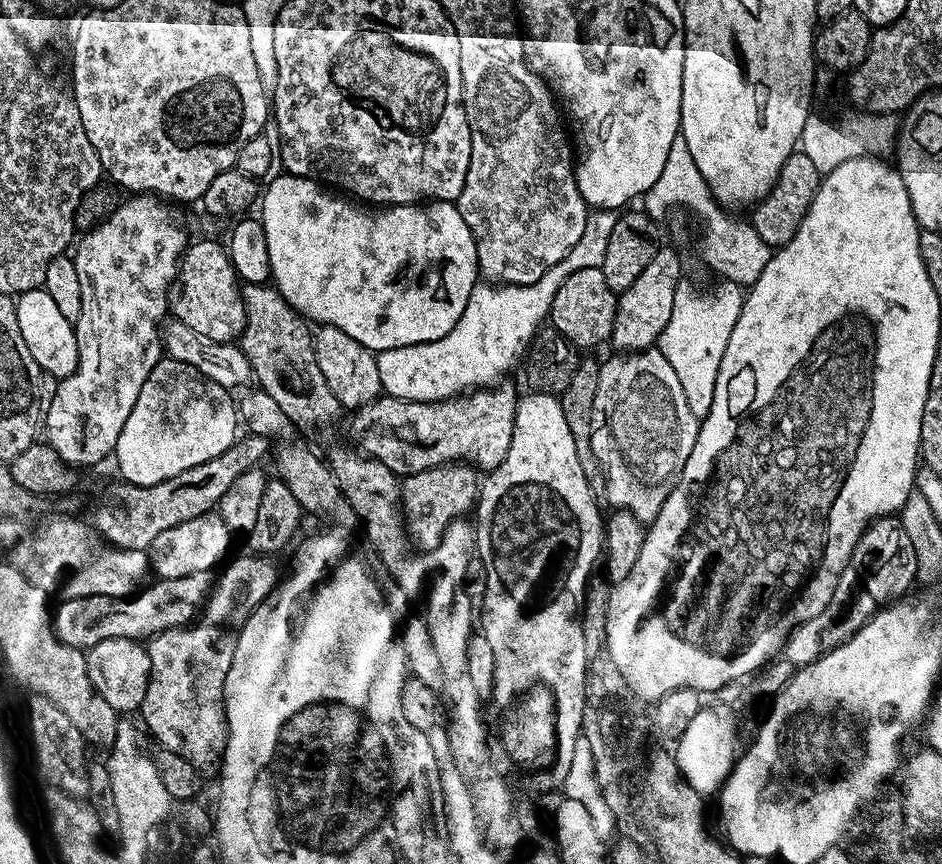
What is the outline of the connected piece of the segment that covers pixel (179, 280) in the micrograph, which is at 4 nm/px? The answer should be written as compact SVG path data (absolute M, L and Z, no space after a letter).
M200 240L197 242L189 243L188 247L184 250L184 255L180 257L180 270L176 273L174 282L168 291L168 310L169 313L177 320L186 326L190 326L190 330L194 330L194 334L202 334L202 338L210 338L210 342L222 342L223 344L230 344L239 341L240 336L244 333L244 323L246 322L246 310L244 309L244 294L242 291L242 281L237 276L232 260L228 257L227 247L223 243L220 244L216 240Z

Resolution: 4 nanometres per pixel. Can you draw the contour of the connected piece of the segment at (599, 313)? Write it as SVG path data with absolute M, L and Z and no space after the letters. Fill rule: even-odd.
M600 268L574 270L574 274L570 274L570 278L562 282L562 286L558 286L558 294L554 294L550 313L551 327L577 349L592 348L611 337L617 299L617 293L606 286L606 274L602 274Z

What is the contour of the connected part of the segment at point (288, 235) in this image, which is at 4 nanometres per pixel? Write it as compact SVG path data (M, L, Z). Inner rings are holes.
M291 174L279 175L273 175L267 181L268 189L265 192L263 189L262 199L258 204L258 209L260 208L258 218L266 230L266 250L270 250L270 270L272 271L271 283L295 312L299 312L313 325L329 324L342 330L342 334L350 334L350 338L354 338L354 342L358 342L363 348L368 348L373 354L402 346L434 342L438 338L450 334L450 330L454 330L458 318L462 318L462 310L466 310L466 302L470 302L470 294L478 283L474 234L470 234L470 226L466 226L466 222L462 222L462 214L457 210L455 203L437 200L418 204L393 204L383 210L372 211L367 207L357 206L351 199L345 198L343 195L333 194L325 185L318 184L315 180L307 180Z

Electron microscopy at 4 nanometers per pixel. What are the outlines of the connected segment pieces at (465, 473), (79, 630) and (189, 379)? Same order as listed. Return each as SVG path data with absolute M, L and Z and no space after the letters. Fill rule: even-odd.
M463 462L427 468L400 480L400 506L404 509L408 534L412 537L412 543L424 554L435 553L440 536L446 534L450 522L467 517L473 511L477 499L477 469Z
M157 579L155 583L153 588L145 587L127 599L102 596L65 599L64 606L58 610L58 624L64 640L76 648L91 650L90 648L96 648L99 644L107 645L113 640L144 640L159 632L171 633L191 625L196 608L184 601L185 581Z
M162 358L146 382L142 382L138 402L134 402L134 410L130 410L130 418L126 418L122 434L118 434L114 461L116 460L116 468L120 471L119 479L145 488L166 482L166 478L174 478L174 474L182 474L182 470L202 466L202 462L218 458L218 454L236 443L236 426L238 427L237 401L229 389L208 380L198 370L194 370L194 366L186 366L186 362Z

